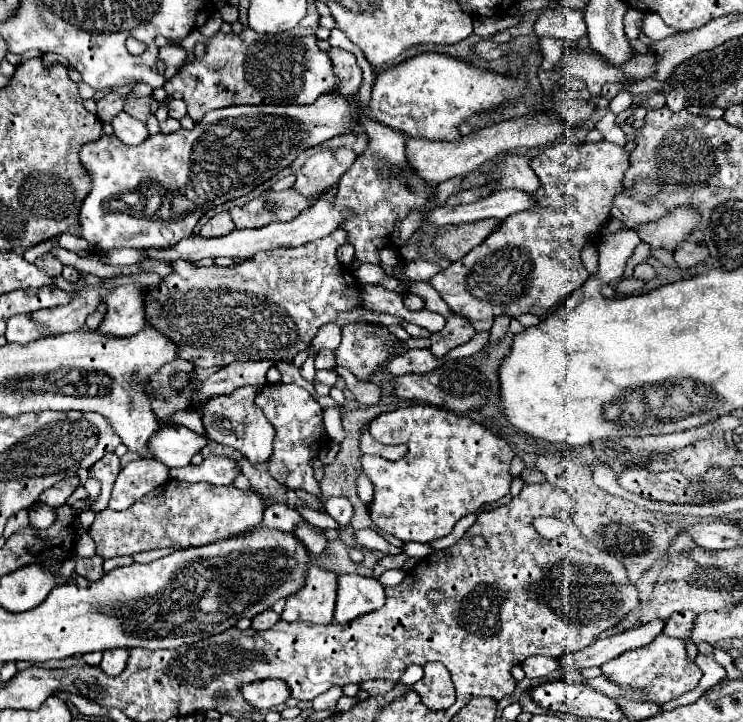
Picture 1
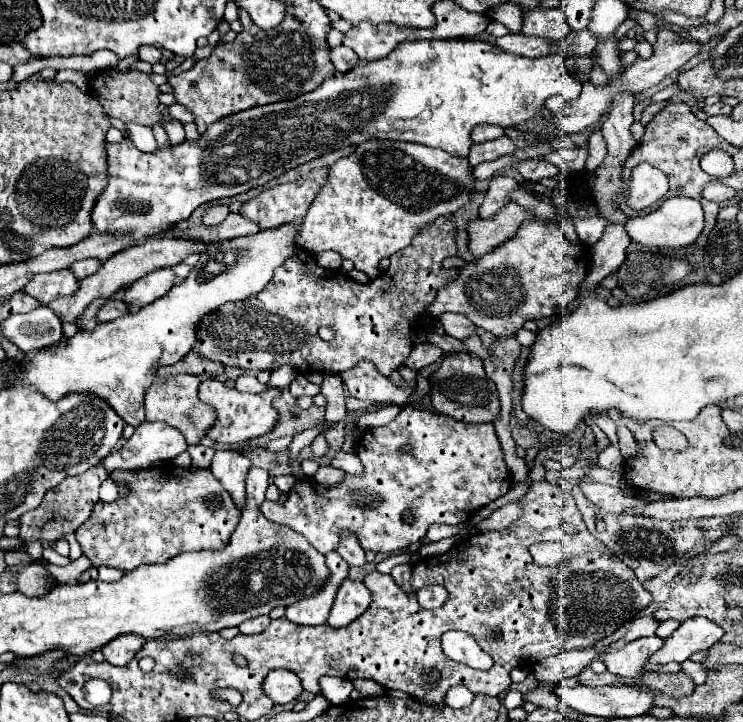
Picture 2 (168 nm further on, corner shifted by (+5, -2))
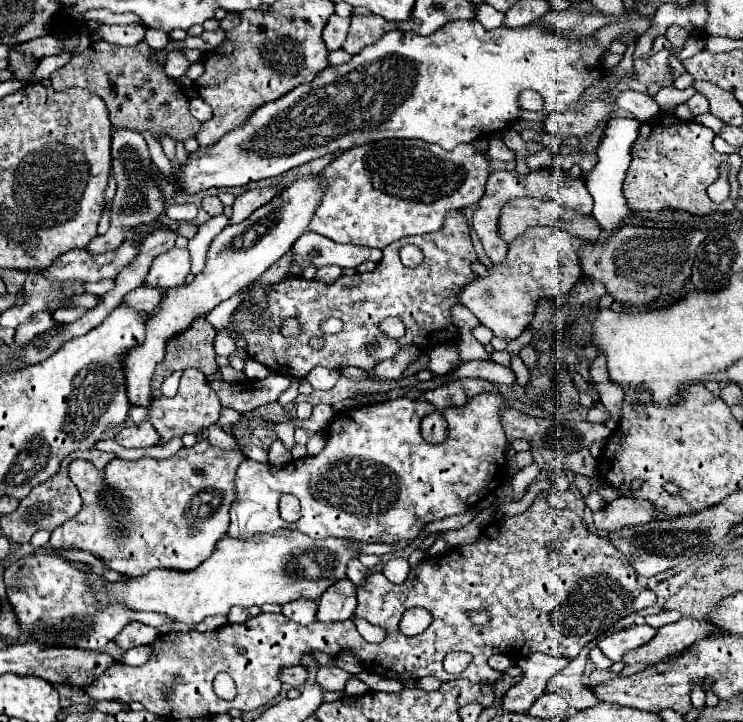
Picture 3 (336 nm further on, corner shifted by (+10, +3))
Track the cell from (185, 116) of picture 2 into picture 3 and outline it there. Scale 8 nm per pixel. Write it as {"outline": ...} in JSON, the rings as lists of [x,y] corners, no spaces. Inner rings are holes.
{"outline":[[[192,98],[192,100],[190,100],[190,114],[192,114],[196,120],[206,122],[206,120],[212,116],[212,110],[210,110],[210,106],[208,106],[204,100]]]}

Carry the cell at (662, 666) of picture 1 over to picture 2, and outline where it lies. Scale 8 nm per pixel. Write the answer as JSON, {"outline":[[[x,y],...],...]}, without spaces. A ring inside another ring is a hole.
{"outline":[[[657,635],[639,637],[621,647],[609,649],[605,655],[601,655],[601,661],[607,665],[607,671],[615,675],[639,677],[645,673],[649,655],[653,655],[661,647],[663,647],[663,639],[659,639]]]}

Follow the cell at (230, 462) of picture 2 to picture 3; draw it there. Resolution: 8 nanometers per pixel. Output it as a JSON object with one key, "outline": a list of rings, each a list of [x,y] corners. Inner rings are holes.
{"outline":[[[478,394],[462,408],[444,408],[442,414],[448,422],[448,436],[442,444],[430,444],[420,434],[420,422],[424,416],[436,412],[430,402],[396,398],[382,404],[360,406],[354,410],[342,410],[336,414],[326,432],[326,446],[318,456],[306,456],[292,460],[280,470],[272,470],[270,464],[260,464],[250,458],[236,470],[236,494],[230,506],[228,536],[248,538],[256,532],[274,532],[280,528],[300,530],[310,538],[348,538],[356,542],[380,542],[396,544],[414,540],[420,530],[438,518],[462,514],[476,506],[488,494],[506,482],[506,436],[500,426],[500,406],[506,402],[502,394]],[[280,492],[294,494],[300,500],[302,512],[296,522],[286,522],[278,512]]]}

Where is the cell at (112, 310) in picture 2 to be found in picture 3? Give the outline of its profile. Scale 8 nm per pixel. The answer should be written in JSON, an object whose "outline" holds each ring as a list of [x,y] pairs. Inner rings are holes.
{"outline":[[[140,286],[132,292],[126,294],[126,298],[122,298],[120,304],[124,306],[132,306],[136,310],[146,310],[146,312],[152,312],[158,308],[160,300],[162,300],[162,294],[164,290],[160,288],[150,288],[150,286]]]}

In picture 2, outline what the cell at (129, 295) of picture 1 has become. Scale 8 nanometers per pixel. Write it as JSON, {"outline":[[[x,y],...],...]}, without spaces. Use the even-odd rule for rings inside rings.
{"outline":[[[163,267],[163,269],[157,269],[157,271],[149,273],[147,277],[139,279],[131,287],[127,287],[123,291],[123,299],[127,303],[133,303],[133,307],[141,309],[143,305],[153,303],[155,299],[163,297],[173,285],[175,285],[173,269],[171,267]]]}

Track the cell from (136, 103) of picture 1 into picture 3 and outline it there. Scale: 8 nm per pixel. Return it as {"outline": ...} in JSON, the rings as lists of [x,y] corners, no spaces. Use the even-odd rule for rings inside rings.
{"outline":[[[96,42],[86,52],[72,56],[64,68],[52,72],[50,82],[56,90],[82,86],[98,94],[106,102],[110,122],[116,128],[122,126],[136,132],[150,130],[154,136],[168,134],[174,140],[186,140],[200,128],[200,122],[188,112],[188,100],[174,80],[168,78],[160,66],[152,66],[134,46],[116,48],[106,42]]]}

